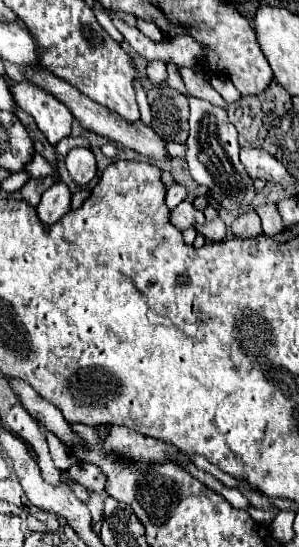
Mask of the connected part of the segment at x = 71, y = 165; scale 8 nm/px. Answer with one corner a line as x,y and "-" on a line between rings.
72,148
64,158
64,164
78,186
86,186
96,176
96,160
88,148

